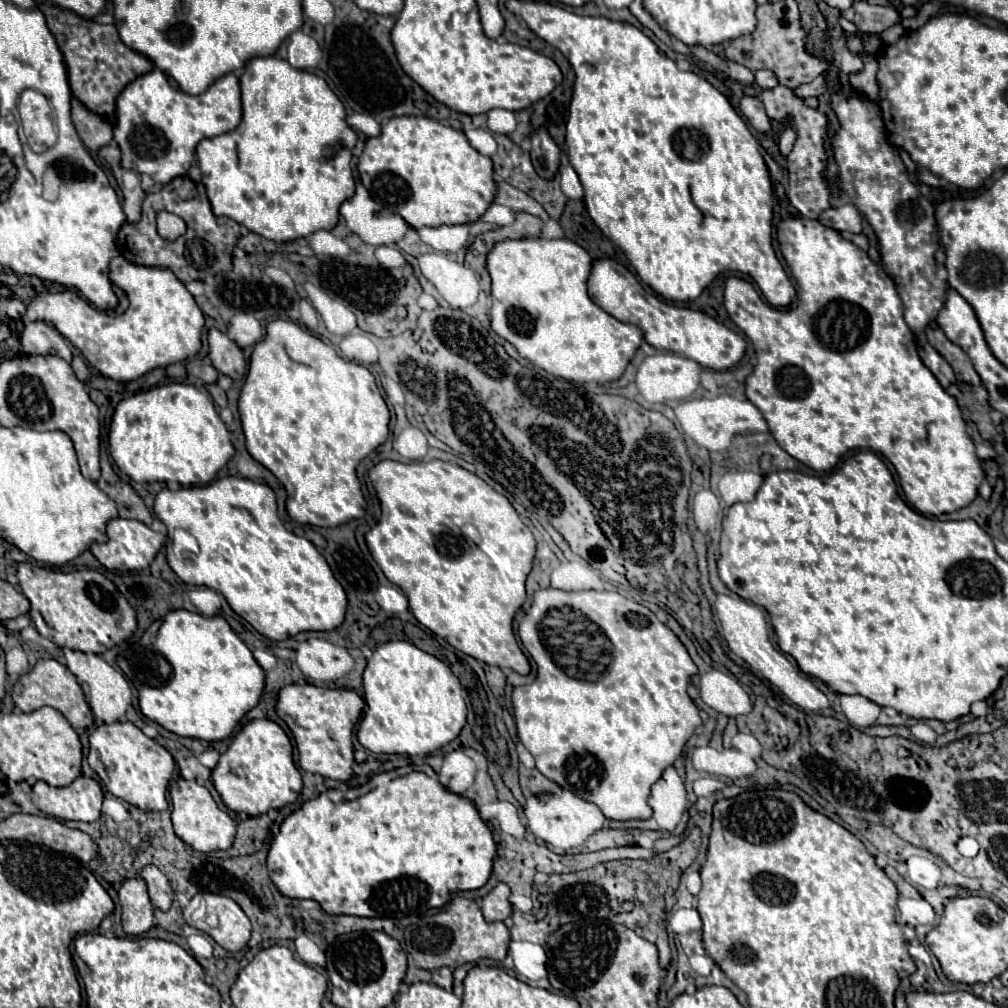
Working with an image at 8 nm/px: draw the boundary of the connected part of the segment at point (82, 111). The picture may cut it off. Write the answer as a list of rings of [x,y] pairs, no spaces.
[[[72,99],[72,121],[74,121],[74,127],[76,127],[82,143],[92,153],[110,145],[114,139],[112,127],[108,123],[102,123],[102,119],[98,119],[98,115],[86,111],[86,107],[82,107],[82,103],[78,103],[78,99]]]

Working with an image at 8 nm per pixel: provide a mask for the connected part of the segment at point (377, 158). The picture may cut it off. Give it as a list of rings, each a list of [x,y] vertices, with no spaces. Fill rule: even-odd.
[[[394,117],[382,125],[382,133],[366,141],[364,153],[358,157],[358,171],[370,197],[398,213],[414,229],[472,223],[486,213],[496,191],[496,181],[492,179],[492,159],[480,155],[462,131],[446,127],[428,117]]]

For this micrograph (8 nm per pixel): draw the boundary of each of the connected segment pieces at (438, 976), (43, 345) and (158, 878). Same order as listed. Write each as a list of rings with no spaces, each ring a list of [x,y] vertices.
[[[440,967],[432,971],[432,981],[446,991],[452,991],[452,971],[448,967]]]
[[[24,321],[24,333],[20,337],[22,347],[28,355],[56,355],[64,361],[72,361],[72,351],[58,331],[42,321]]]
[[[146,865],[142,869],[142,879],[148,885],[148,893],[150,893],[152,905],[162,909],[162,911],[168,911],[170,905],[172,905],[172,899],[174,899],[174,891],[172,891],[166,875],[158,867]]]

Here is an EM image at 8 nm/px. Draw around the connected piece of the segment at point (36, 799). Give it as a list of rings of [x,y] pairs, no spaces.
[[[80,775],[66,787],[52,787],[44,781],[36,781],[32,787],[32,803],[46,815],[62,821],[98,821],[102,809],[100,785]]]

